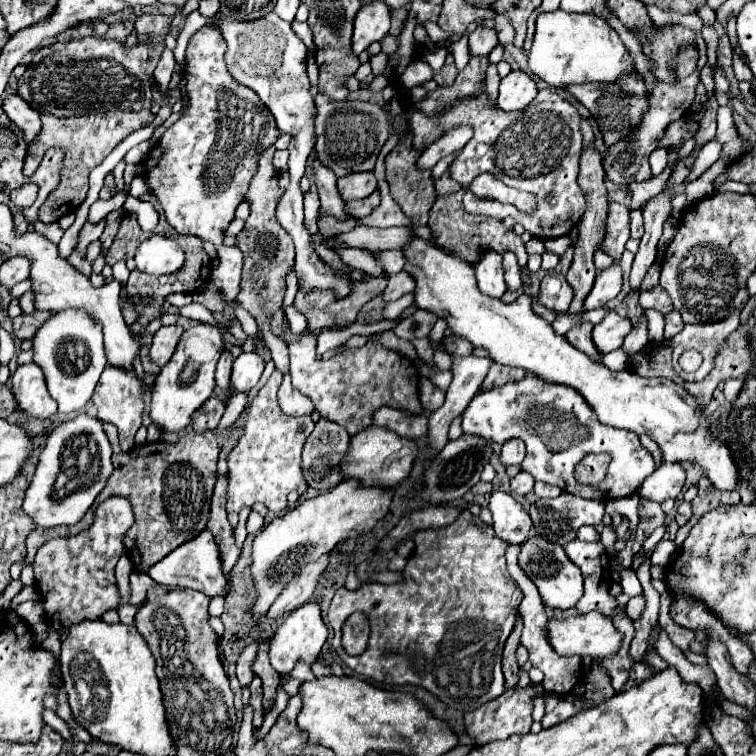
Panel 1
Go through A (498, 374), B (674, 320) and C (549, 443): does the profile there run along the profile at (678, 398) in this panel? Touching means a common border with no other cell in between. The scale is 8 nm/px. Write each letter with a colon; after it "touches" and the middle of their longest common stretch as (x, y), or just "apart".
A: touches (511, 366)
B: apart
C: touches (585, 401)

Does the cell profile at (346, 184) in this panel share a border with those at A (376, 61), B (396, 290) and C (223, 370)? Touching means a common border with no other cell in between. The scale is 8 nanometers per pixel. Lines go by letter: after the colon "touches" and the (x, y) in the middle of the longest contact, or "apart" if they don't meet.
A: apart
B: apart
C: apart

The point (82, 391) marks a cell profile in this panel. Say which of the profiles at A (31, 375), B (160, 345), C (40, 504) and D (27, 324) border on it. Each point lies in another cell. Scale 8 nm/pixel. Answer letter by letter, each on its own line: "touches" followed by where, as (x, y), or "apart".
A: touches (46, 386)
B: apart
C: touches (75, 414)
D: touches (39, 325)

